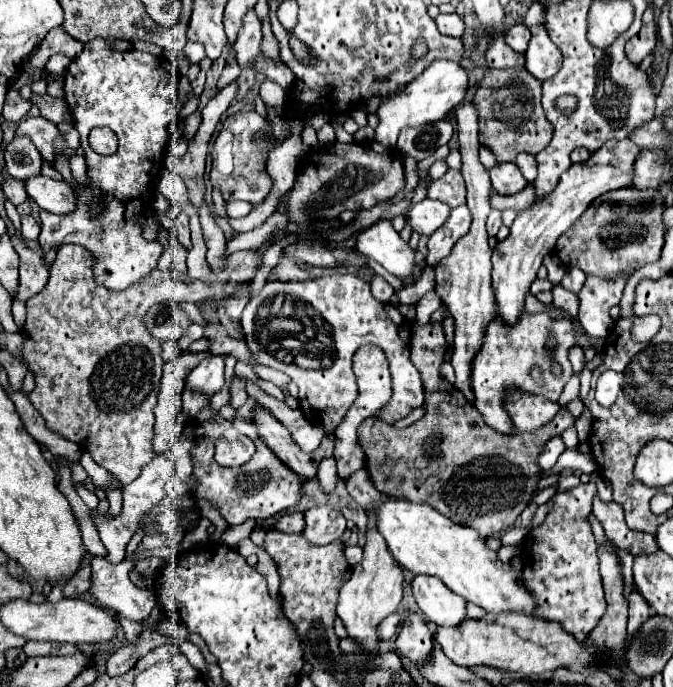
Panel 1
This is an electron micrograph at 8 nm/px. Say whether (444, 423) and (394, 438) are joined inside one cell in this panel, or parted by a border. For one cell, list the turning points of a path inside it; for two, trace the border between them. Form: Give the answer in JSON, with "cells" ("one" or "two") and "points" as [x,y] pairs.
{"cells":"one","points":[[418,435]]}

